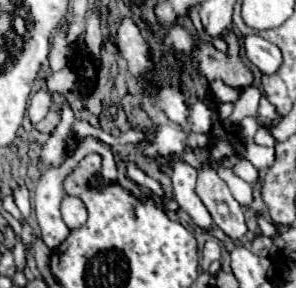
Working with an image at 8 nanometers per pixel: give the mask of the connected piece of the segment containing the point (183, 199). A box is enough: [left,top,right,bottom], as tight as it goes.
[171,162,213,230]

